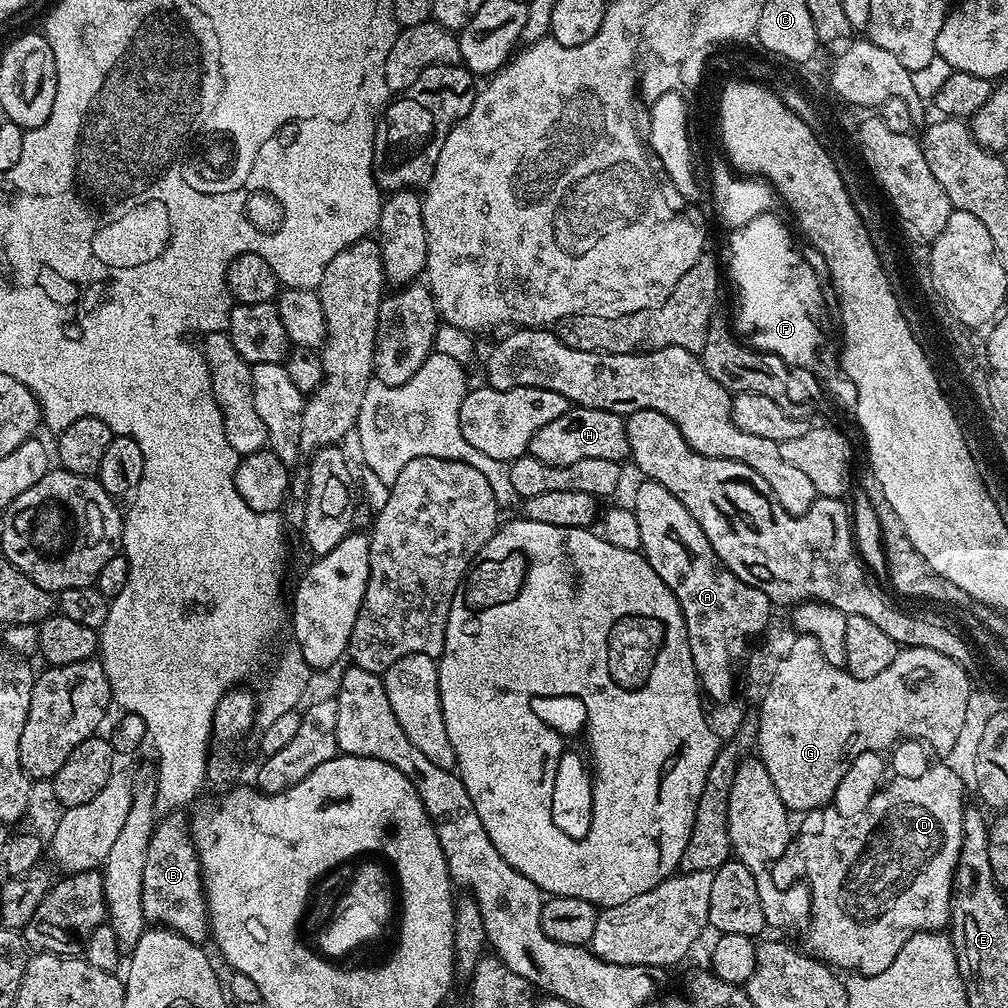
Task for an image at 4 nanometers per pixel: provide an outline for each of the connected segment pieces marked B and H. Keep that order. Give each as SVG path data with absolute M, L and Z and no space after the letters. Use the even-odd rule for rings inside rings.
M183 811L159 817L150 846L146 850L146 870L142 870L142 910L149 925L169 928L198 945L210 936L208 901L204 899L204 877L192 841L190 820Z
M569 406L566 414L552 422L546 422L530 442L527 455L538 458L550 466L570 466L570 462L582 462L582 458L606 458L624 462L630 456L630 444L626 438L625 417L617 412Z

